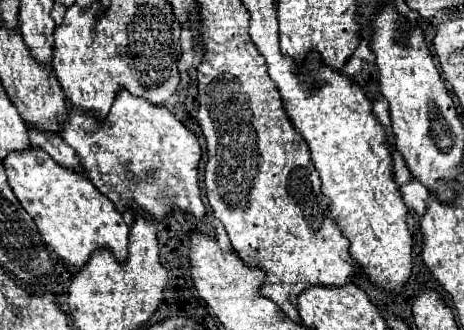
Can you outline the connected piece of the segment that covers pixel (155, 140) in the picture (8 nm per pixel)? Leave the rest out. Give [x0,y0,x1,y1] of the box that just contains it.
[61,89,205,219]

